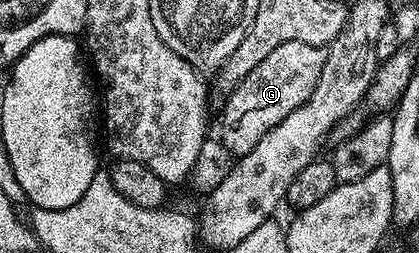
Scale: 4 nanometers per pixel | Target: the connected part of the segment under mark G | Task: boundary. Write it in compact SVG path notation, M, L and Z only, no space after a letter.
M292 40L288 44L280 44L225 99L226 107L222 110L222 134L220 141L231 154L241 156L252 152L256 144L269 130L276 128L284 116L296 112L312 96L316 84L320 80L321 69L327 51L320 46L300 44L300 40Z

